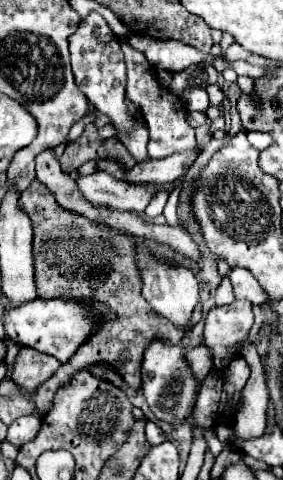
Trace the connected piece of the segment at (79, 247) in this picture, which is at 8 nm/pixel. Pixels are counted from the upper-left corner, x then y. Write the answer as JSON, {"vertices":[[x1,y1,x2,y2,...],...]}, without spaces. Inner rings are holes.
{"vertices":[[35,179,30,184,30,190,26,188,20,196,20,206,28,212,32,226,34,226,34,268,36,268,36,284,38,284,38,296,54,298,54,296,74,296,74,298,96,298,104,304,108,304,116,312,116,322,112,326,102,326,72,358,72,362,66,362,58,368,58,372,48,378,36,392,32,392,32,400,40,414,48,410,54,392,72,378,72,370,90,368,96,362,108,362,112,364,124,380,132,388,140,388,142,376,142,360,146,348,160,340,164,344,178,344,184,337,183,330,172,326,164,316,150,310,148,302,142,296,142,278,140,270,134,264,134,246,132,240,116,230,100,230,94,226,88,218,68,212,56,204,52,193,45,185],[110,264,110,284,108,286,92,286,90,276,108,270]]}

